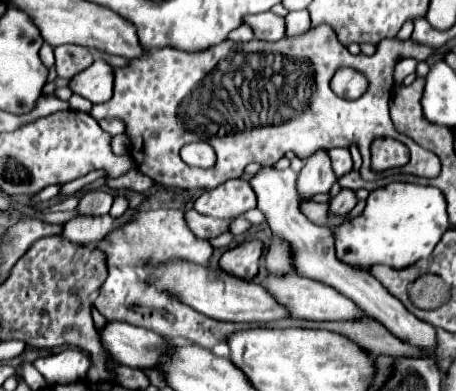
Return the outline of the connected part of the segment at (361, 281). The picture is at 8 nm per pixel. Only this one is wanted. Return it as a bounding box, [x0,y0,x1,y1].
[251,167,435,349]

